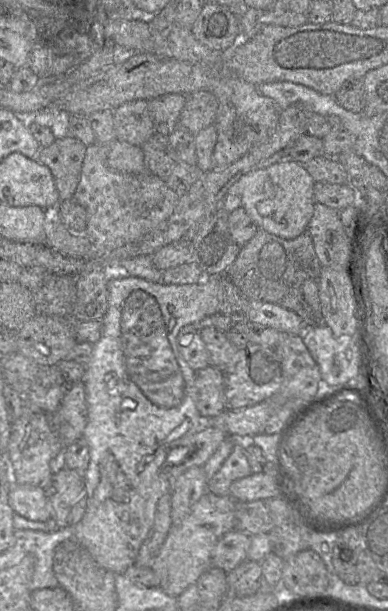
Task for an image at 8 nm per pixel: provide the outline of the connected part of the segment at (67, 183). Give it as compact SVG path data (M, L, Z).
M68 134L60 135L50 146L40 148L38 161L50 169L60 201L73 198L80 181L86 151L87 147L79 139Z

